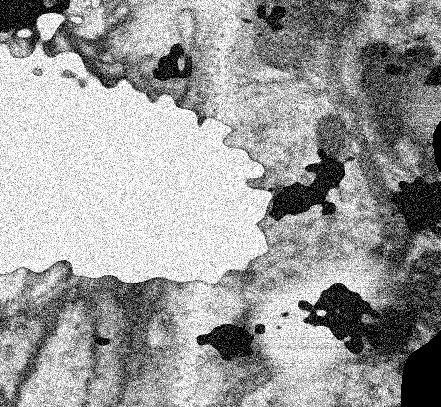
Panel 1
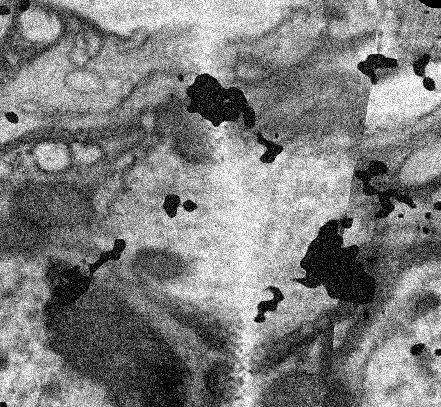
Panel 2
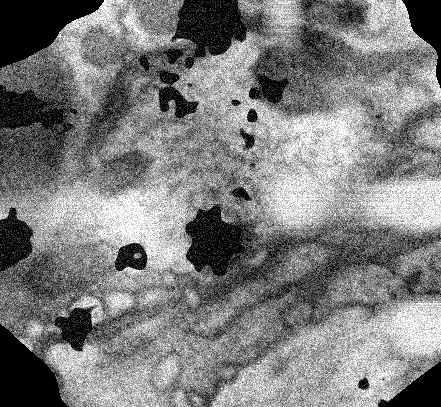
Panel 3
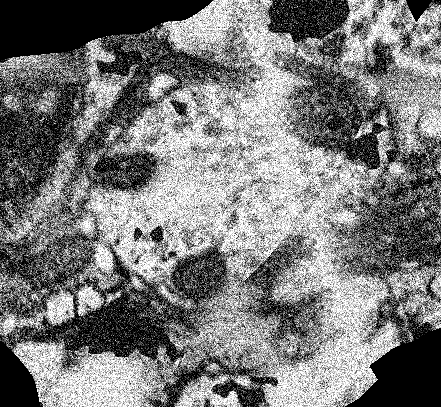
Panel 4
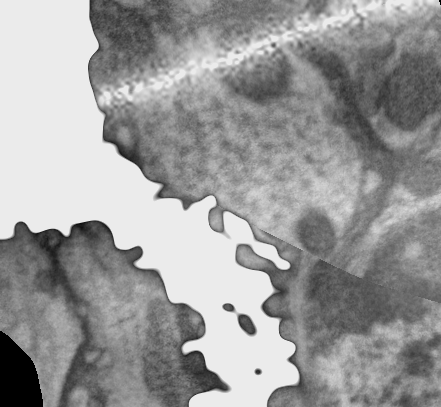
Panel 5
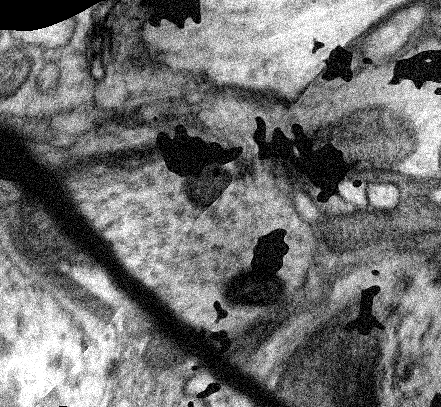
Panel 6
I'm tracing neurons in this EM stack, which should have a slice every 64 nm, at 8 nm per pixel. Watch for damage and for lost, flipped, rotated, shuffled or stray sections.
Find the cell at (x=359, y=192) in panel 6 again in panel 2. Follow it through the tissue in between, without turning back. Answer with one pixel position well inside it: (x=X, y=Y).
(x=83, y=154)

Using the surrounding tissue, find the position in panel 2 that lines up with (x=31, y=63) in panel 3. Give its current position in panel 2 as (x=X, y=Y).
(x=161, y=399)

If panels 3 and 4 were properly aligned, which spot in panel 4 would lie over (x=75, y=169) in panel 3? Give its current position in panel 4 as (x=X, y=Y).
(x=67, y=162)

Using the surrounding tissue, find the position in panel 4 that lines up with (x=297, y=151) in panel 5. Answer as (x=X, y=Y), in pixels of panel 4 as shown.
(x=251, y=137)

